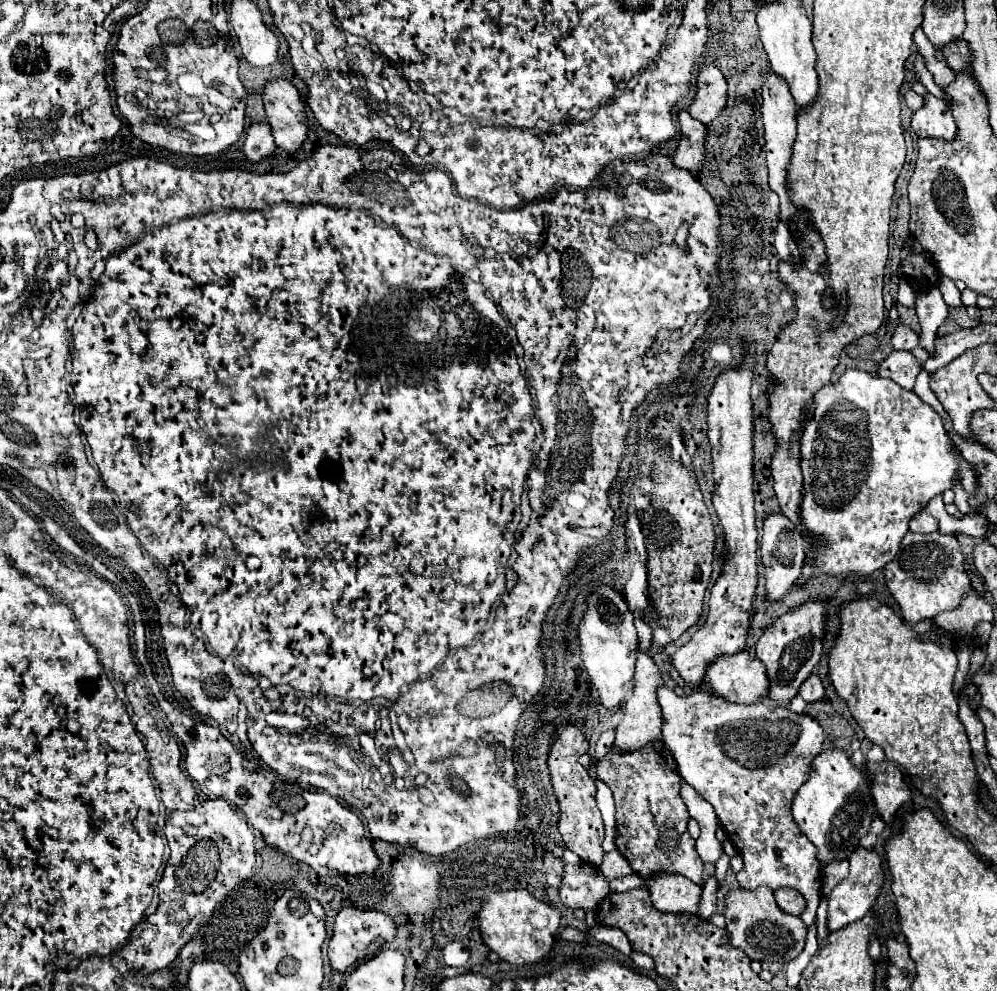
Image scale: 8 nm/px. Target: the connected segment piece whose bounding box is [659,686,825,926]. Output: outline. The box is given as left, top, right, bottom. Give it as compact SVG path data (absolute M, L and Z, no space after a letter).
M665 686L659 692L659 704L663 708L663 742L675 758L681 778L713 804L729 840L743 856L745 866L737 872L739 886L749 890L755 890L757 886L799 890L807 900L803 918L805 924L811 926L821 900L821 862L817 858L817 846L799 832L799 826L793 820L791 802L793 794L807 780L813 758L823 748L825 732L821 724L809 714L793 714L787 706L765 706L761 702L753 706L733 704L703 690L681 696Z

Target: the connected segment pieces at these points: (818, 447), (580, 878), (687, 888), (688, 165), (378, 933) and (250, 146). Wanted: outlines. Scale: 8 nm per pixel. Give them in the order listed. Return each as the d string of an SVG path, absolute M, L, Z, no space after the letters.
M847 370L835 384L829 384L825 388L821 388L813 396L813 400L817 404L817 410L815 410L815 416L813 416L813 424L809 424L809 428L803 430L803 438L801 438L801 470L803 470L803 478L805 478L805 500L801 504L801 516L803 516L805 528L821 542L821 546L815 550L815 554L811 554L813 560L803 566L801 578L797 580L797 584L803 584L809 576L813 576L813 570L815 572L825 572L825 574L831 574L831 576L841 576L841 574L851 574L851 572L871 574L871 572L883 568L887 562L891 562L897 556L901 538L909 532L909 520L917 512L921 512L933 496L937 496L943 490L951 488L951 482L953 482L957 472L961 472L959 480L961 480L963 488L967 490L967 494L975 492L977 478L973 474L971 464L967 464L959 454L949 452L949 438L945 436L945 428L943 428L941 416L929 404L925 404L913 390L905 390L905 388L901 388L893 380L871 376L871 374L861 372L861 370Z
M565 864L563 884L559 890L561 902L569 908L595 910L597 904L609 894L609 882L591 864Z
M661 876L661 880L647 880L649 886L655 886L653 900L655 908L661 912L673 914L697 914L701 904L701 886L685 880L683 876Z
M685 110L679 112L679 126L681 126L681 140L673 162L677 168L699 172L705 162L705 140L709 130Z
M343 908L335 918L335 930L329 942L329 960L337 972L345 972L349 966L375 956L381 946L385 946L395 938L395 934L397 934L397 924L389 914L377 910Z
M255 122L247 136L245 136L245 144L243 144L243 152L251 162L261 162L267 156L273 156L277 150L277 144L273 140L271 134L271 126L267 122Z

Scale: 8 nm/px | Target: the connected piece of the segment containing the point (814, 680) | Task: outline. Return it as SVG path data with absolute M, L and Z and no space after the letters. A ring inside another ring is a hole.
M813 674L809 676L803 684L801 684L801 696L805 702L815 702L815 700L821 700L823 694L825 694L825 688L823 688L823 682L819 678L819 674Z

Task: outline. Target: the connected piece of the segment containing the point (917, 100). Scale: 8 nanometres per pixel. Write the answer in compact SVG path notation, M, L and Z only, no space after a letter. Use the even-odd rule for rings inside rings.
M905 88L905 90L903 90L903 96L905 96L905 102L907 102L907 106L909 106L913 112L925 106L925 98L923 98L921 94L913 92L911 88Z

